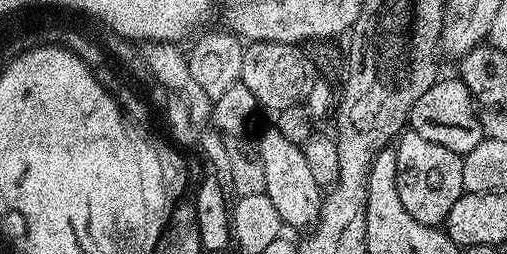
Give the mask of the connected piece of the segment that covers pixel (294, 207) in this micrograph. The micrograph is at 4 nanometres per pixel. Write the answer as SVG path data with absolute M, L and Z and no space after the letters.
M275 126L261 136L261 141L255 144L255 151L263 162L263 174L267 174L265 194L268 195L279 210L282 225L293 228L305 228L317 223L321 215L323 189L315 182L311 169L307 166L307 158L303 158L300 144L292 144L283 138L283 134Z

